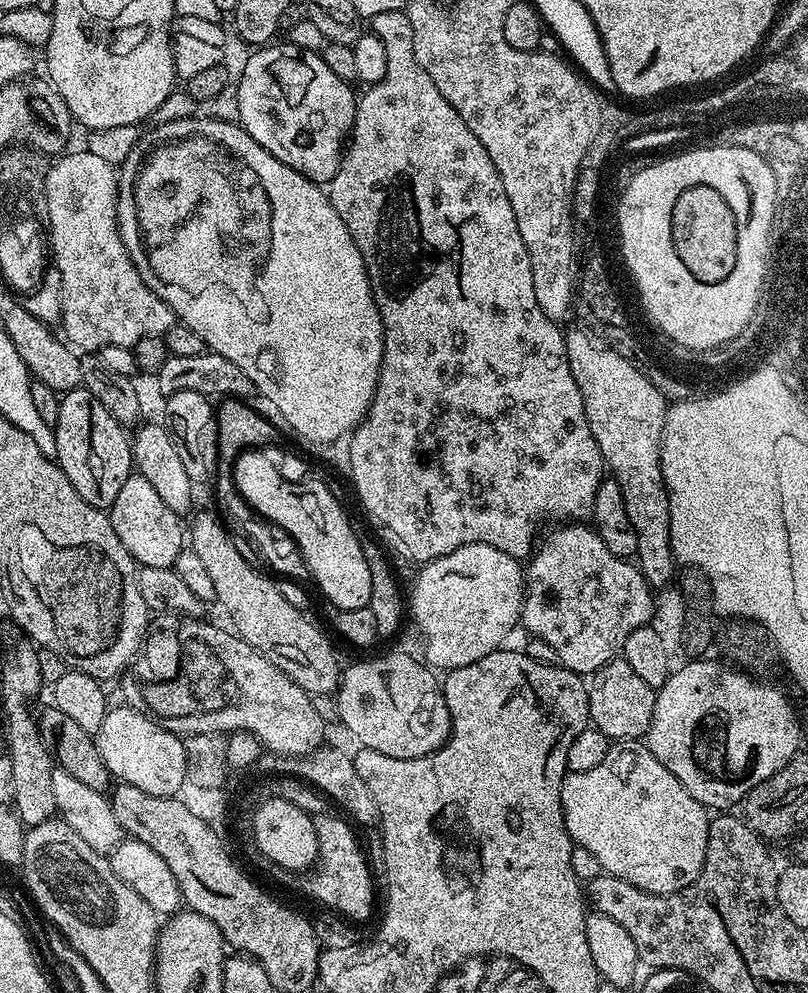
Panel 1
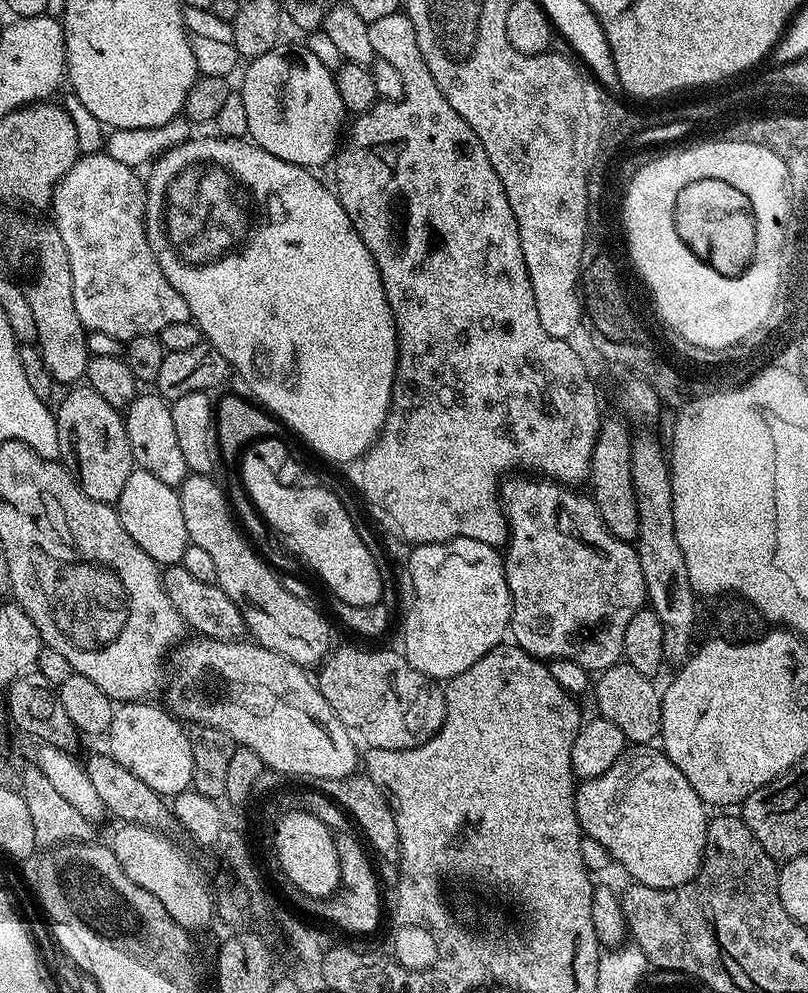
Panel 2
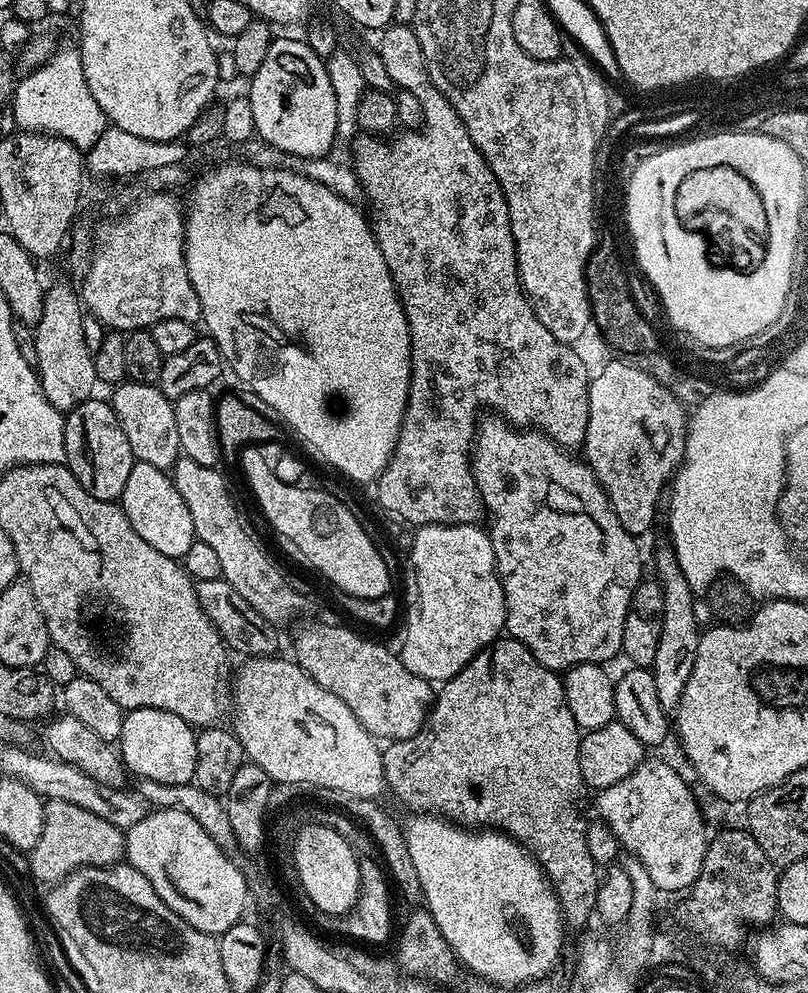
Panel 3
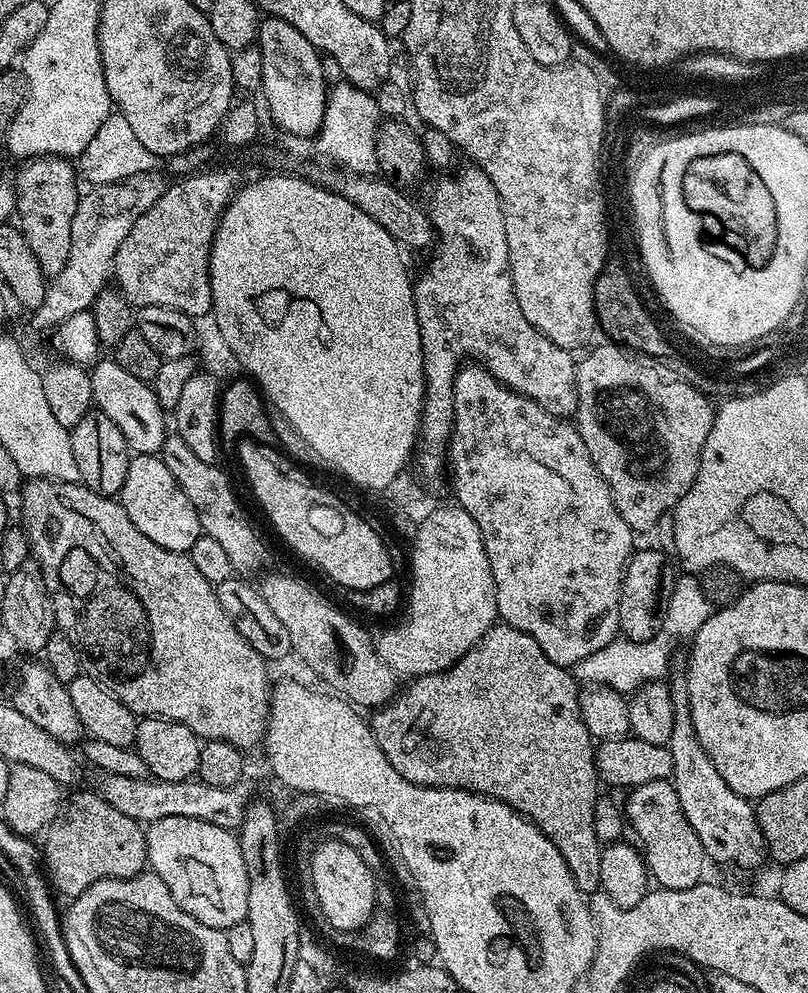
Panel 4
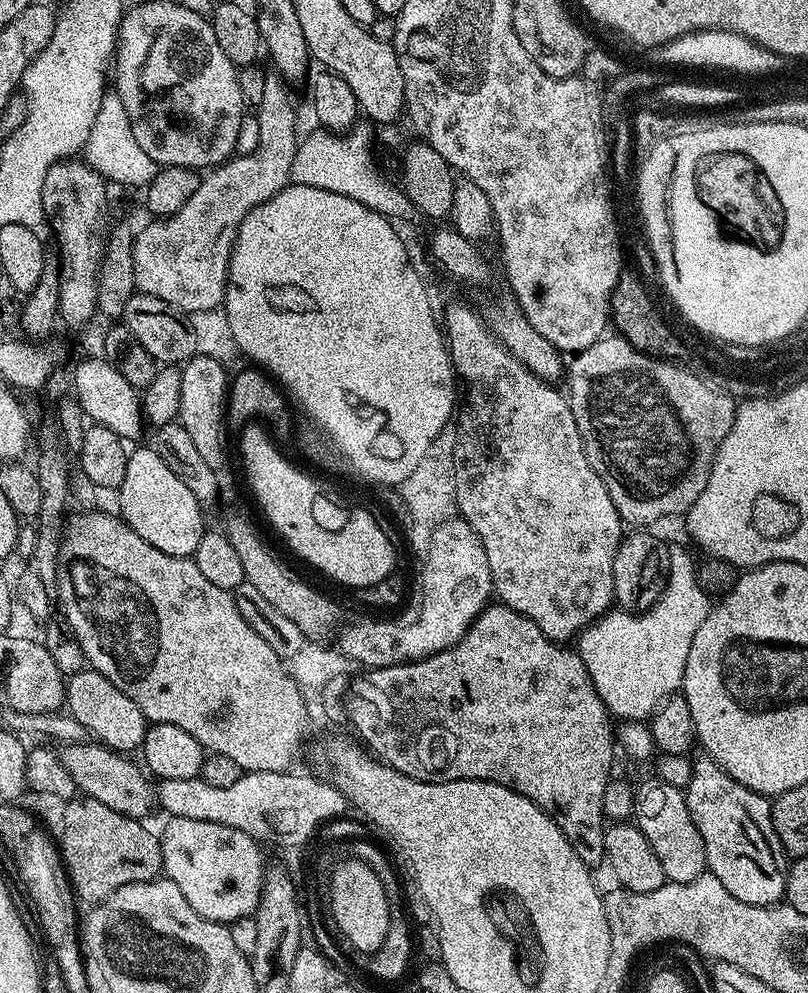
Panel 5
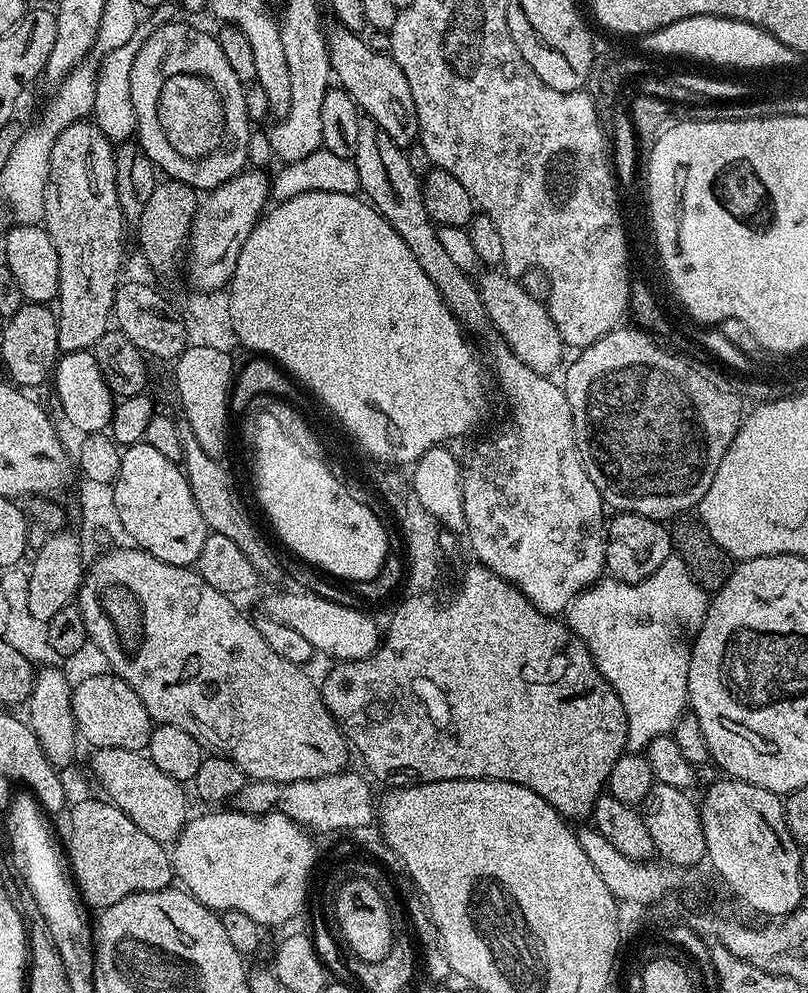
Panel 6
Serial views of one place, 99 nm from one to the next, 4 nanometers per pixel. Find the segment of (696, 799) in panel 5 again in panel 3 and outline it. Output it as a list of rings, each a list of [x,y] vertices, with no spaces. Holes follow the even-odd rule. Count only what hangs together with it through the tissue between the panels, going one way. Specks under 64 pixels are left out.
[[[664,542],[664,545],[657,550],[654,576],[662,590],[664,609],[662,634],[658,637],[658,650],[654,653],[654,662],[650,671],[653,674],[654,685],[657,687],[661,710],[672,714],[680,705],[682,690],[686,690],[686,682],[690,682],[690,674],[694,671],[694,658],[698,658],[698,642],[702,635],[702,626],[694,618],[697,597],[690,582],[686,582],[686,574],[682,574],[682,566],[678,566],[678,558],[671,543]]]

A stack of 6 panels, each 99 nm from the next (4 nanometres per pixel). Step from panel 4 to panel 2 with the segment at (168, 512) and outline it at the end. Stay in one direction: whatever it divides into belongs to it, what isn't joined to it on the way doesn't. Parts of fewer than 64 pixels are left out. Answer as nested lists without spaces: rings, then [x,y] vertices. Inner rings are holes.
[[[134,470],[130,478],[126,478],[126,486],[122,486],[122,494],[114,507],[126,534],[130,534],[130,538],[134,538],[134,542],[150,554],[155,564],[167,566],[180,563],[190,541],[186,534],[186,522],[182,518],[180,493],[173,485],[161,482],[149,472]]]

